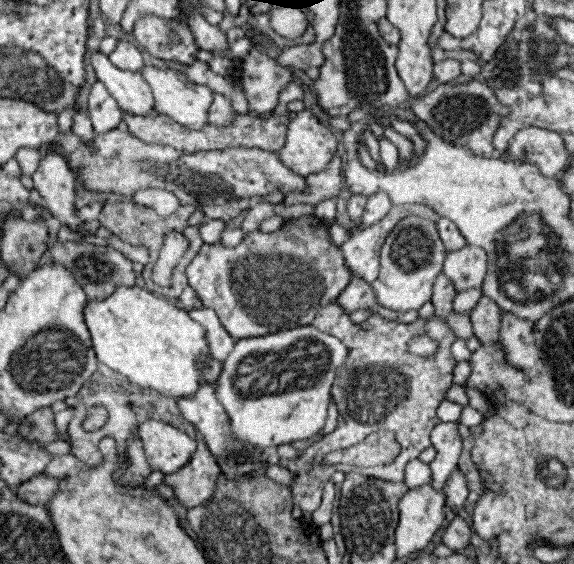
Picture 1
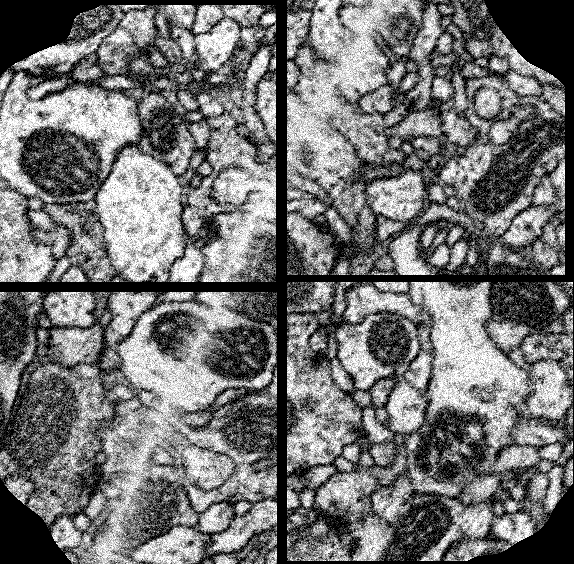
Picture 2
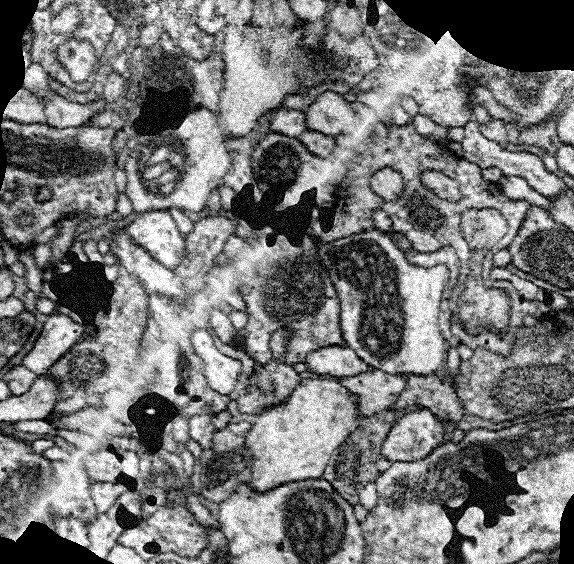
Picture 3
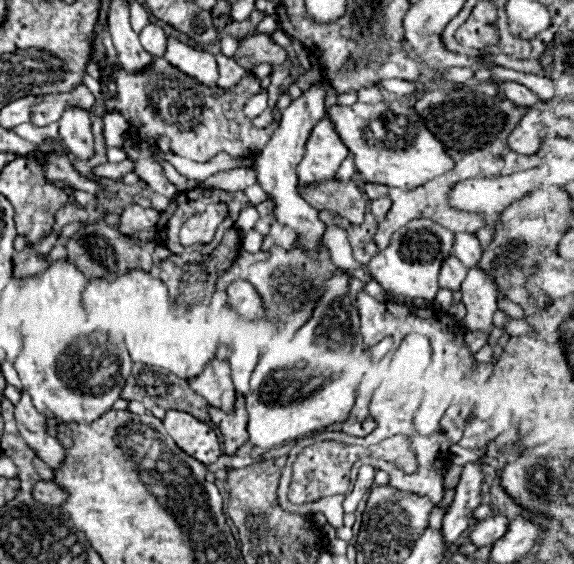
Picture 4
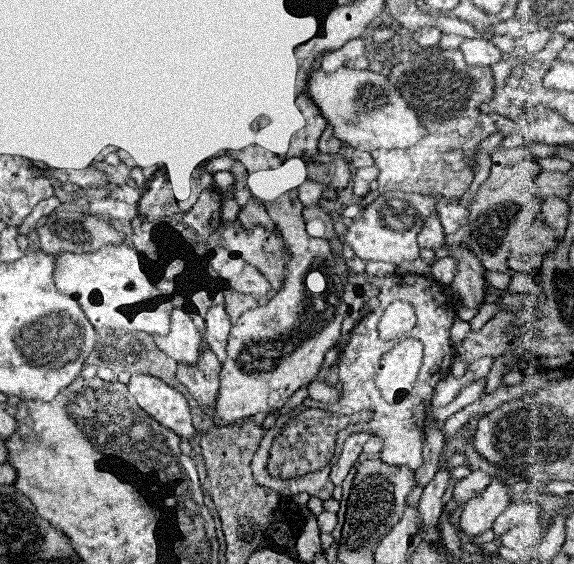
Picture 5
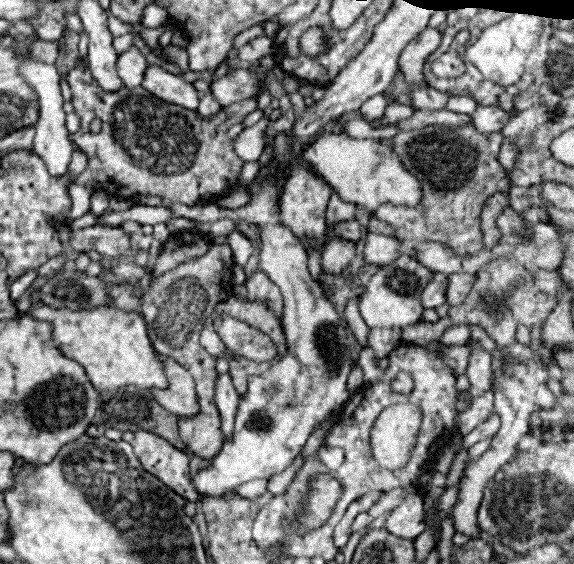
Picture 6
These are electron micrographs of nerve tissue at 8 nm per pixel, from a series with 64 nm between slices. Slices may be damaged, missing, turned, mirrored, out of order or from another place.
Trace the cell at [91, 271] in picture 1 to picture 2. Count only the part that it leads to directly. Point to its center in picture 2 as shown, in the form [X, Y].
[165, 136]

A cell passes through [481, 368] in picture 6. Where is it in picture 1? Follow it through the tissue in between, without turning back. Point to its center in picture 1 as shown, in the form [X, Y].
[468, 267]

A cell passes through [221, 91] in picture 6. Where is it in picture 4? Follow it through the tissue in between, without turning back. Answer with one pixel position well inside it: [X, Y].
[259, 49]

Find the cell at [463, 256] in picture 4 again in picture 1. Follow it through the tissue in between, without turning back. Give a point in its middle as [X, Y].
[450, 236]

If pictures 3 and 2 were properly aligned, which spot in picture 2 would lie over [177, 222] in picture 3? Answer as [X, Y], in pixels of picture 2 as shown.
[395, 223]

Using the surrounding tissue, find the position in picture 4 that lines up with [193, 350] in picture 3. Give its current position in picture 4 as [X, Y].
[212, 204]

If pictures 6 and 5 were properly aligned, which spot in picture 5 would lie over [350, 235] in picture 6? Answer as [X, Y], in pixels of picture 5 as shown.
[342, 169]

